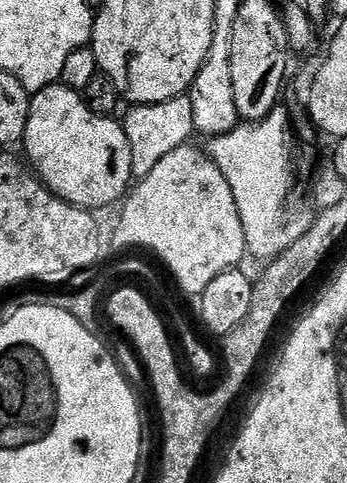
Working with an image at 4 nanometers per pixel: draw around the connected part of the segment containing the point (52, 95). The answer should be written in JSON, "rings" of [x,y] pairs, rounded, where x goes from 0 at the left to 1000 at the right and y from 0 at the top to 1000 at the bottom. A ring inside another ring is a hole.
{"rings":[[[176,170],[144,174],[89,197],[72,306],[84,346],[133,383],[133,391],[222,431],[268,435],[317,420],[343,420],[380,389],[380,313],[354,259],[314,240],[280,240],[248,217],[239,193],[210,190]]]}

